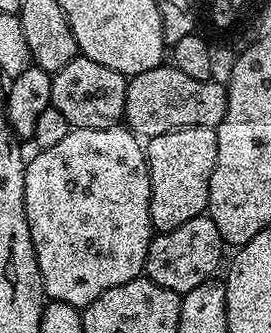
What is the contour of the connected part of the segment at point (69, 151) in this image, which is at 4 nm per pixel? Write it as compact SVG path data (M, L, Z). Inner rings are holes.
M125 125L99 130L76 130L71 128L64 140L57 144L41 147L35 158L31 157L26 164L24 176L24 212L28 216L28 228L32 232L32 244L36 252L36 260L40 264L40 276L46 289L47 299L72 304L84 308L96 300L108 288L116 288L116 284L128 284L128 280L139 277L146 269L146 253L150 247L152 227L150 224L150 166L146 162L146 152L139 135Z

